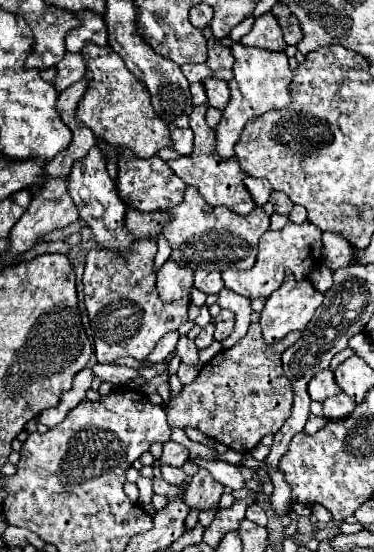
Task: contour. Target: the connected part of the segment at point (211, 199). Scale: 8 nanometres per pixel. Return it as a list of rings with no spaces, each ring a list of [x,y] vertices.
[[[206,105],[202,107],[194,107],[192,115],[190,115],[190,129],[194,131],[194,151],[188,157],[180,157],[176,161],[168,161],[168,165],[172,167],[172,171],[186,183],[192,185],[200,191],[200,195],[204,197],[204,201],[210,207],[216,205],[224,205],[230,211],[238,213],[238,215],[250,215],[256,209],[256,203],[252,199],[252,195],[248,193],[246,185],[244,185],[244,177],[246,173],[240,169],[240,163],[236,159],[232,161],[224,161],[218,153],[216,153],[216,133],[214,129],[210,129],[206,125]]]

